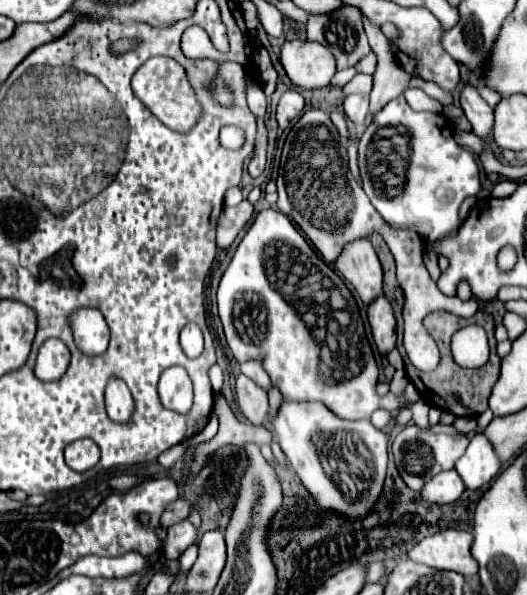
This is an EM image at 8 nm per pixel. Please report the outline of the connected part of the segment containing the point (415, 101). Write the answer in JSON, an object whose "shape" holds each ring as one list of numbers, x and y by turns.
{"shape":[[411,87,411,89,407,89,403,93,403,97,405,97,405,101,409,103,411,109,417,109,417,111,435,111,435,113,441,113,443,111,443,105,439,101,431,99,429,95,425,95,419,89,413,89]]}

